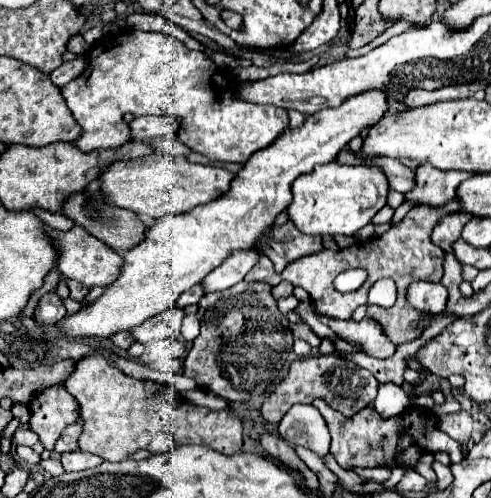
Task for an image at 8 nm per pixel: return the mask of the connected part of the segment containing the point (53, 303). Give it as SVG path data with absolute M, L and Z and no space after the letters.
M48 292L48 294L38 302L36 312L34 312L34 320L36 320L40 326L56 324L56 322L60 322L64 316L66 316L66 308L64 308L62 298L60 298L56 292Z

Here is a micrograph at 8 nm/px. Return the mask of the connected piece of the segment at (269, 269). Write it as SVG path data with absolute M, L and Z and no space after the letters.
M262 254L260 258L258 258L258 264L246 274L246 278L244 278L246 282L270 282L272 286L276 286L276 284L280 284L280 276L274 272L274 266L272 266L272 262Z

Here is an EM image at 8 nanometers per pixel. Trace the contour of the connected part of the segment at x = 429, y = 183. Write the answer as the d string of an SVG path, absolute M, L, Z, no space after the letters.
M420 166L416 172L416 184L410 192L404 194L406 202L414 202L416 206L444 206L452 202L456 188L462 180L468 180L472 174L460 170L436 170L432 166Z

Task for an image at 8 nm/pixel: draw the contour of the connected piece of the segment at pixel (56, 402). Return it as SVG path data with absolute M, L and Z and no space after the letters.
M62 384L50 386L30 402L30 428L40 436L46 450L52 450L66 426L80 420L78 402Z

